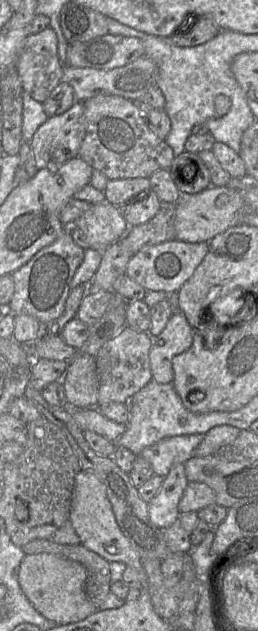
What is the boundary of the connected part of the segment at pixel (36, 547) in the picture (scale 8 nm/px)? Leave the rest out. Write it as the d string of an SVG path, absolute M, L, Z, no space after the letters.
M35 539L22 546L26 555L49 553L79 562L87 570L85 592L97 608L110 592L110 563L83 545L62 545Z

